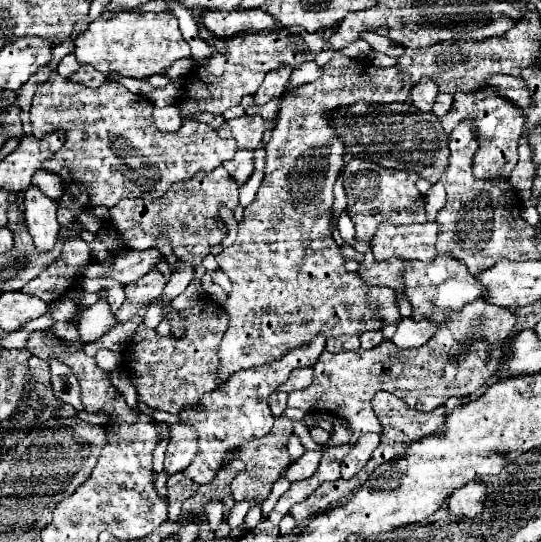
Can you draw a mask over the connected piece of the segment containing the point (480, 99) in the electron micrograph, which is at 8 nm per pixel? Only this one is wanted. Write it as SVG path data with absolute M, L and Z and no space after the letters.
M478 90L478 92L456 92L454 104L446 116L440 118L444 134L450 138L450 132L458 122L472 118L476 122L474 134L478 138L478 150L474 154L474 178L478 180L508 180L510 172L518 162L518 140L524 130L524 118L520 108L506 98L498 98L494 90Z

